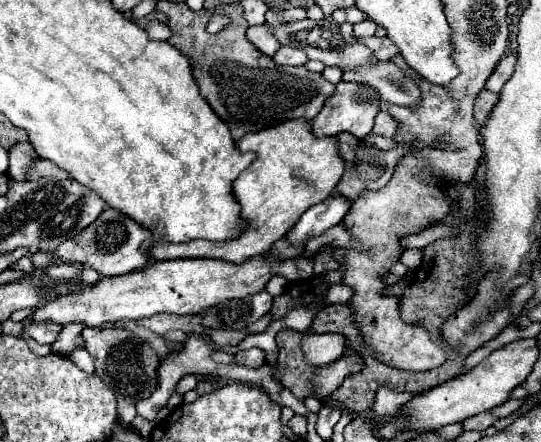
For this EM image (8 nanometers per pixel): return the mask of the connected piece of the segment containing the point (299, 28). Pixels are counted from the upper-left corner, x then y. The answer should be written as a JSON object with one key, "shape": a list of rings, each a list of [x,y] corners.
{"shape":[[[330,18],[322,20],[300,20],[292,24],[280,24],[272,28],[272,34],[278,38],[280,44],[300,48],[306,52],[310,60],[320,60],[324,66],[336,66],[342,70],[342,80],[344,82],[360,82],[370,86],[372,90],[378,92],[382,102],[396,104],[396,106],[406,106],[406,108],[418,108],[422,92],[420,86],[414,78],[404,74],[394,62],[378,62],[374,58],[374,52],[366,48],[360,42],[346,42],[342,34],[338,32],[338,24],[332,22]]]}

